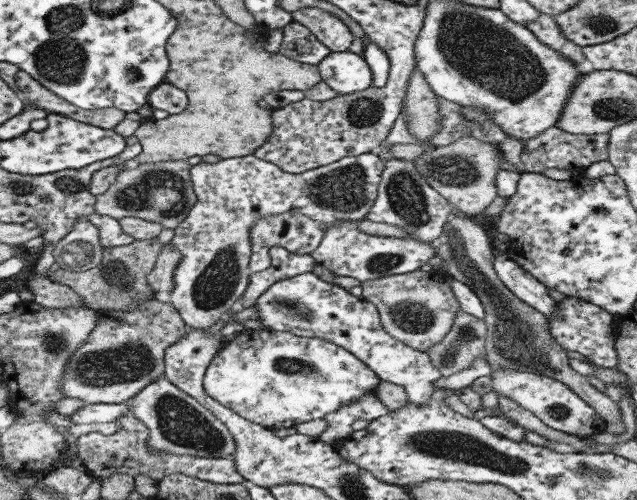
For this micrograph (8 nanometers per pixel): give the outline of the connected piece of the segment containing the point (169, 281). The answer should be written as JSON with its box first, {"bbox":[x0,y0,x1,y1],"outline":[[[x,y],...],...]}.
{"bbox":[147,245,181,291],"outline":[[[164,245],[155,266],[147,275],[147,284],[153,291],[172,291],[174,270],[180,258],[181,253],[173,245]]]}

